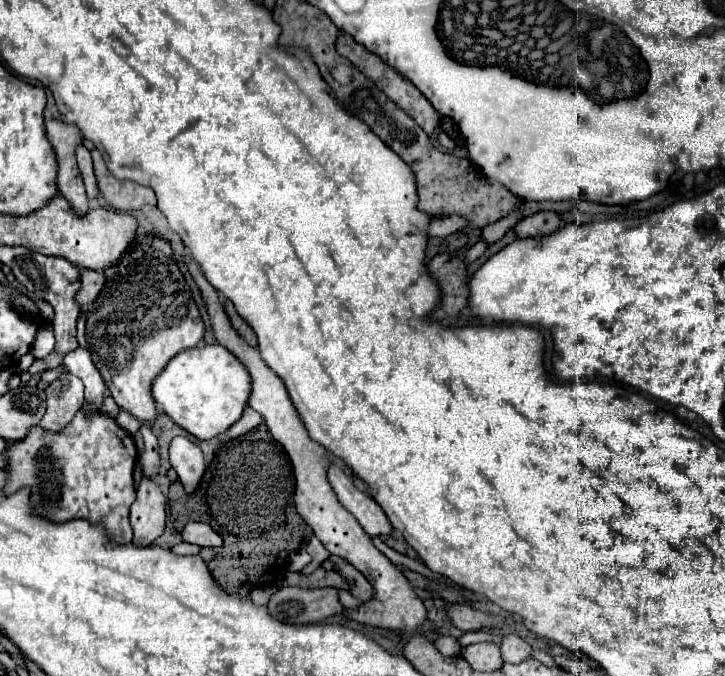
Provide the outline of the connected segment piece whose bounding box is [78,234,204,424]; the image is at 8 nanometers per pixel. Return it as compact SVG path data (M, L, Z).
M138 234L132 250L120 260L118 266L104 270L104 274L108 278L104 290L86 310L86 322L78 322L78 346L92 354L92 360L120 410L126 410L140 422L154 424L158 412L154 410L156 404L150 384L154 382L154 376L158 376L158 372L162 372L162 368L174 358L174 354L194 348L204 338L204 324L194 304L192 292L178 264L172 260L172 248L166 240Z

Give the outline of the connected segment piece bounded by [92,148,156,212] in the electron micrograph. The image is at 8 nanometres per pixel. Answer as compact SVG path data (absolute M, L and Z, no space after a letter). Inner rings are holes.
M96 148L92 150L92 160L100 194L106 198L108 204L112 204L112 208L116 208L118 212L130 212L130 210L140 210L142 206L156 206L156 194L148 186L116 180L106 168Z

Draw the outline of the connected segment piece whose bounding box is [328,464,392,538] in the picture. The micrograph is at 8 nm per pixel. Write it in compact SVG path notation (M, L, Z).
M334 464L328 470L328 478L330 484L338 496L338 500L348 508L348 512L354 514L354 518L360 522L360 526L364 528L364 532L368 532L368 536L390 536L392 534L392 526L386 518L386 514L382 512L382 508L366 494L362 494L360 490L354 488L352 480Z

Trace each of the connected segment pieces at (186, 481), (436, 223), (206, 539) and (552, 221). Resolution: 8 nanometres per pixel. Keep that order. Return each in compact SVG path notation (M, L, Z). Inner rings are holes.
M176 436L170 442L170 464L178 472L178 478L186 494L192 494L194 488L198 488L206 470L202 450L188 438Z
M462 216L434 218L432 224L430 224L430 228L428 228L428 234L430 234L430 236L440 236L440 238L444 238L444 236L450 236L450 234L458 232L458 230L464 228L466 224L468 224L468 222L466 222L466 218L462 218Z
M188 522L182 530L182 538L184 538L184 542L198 544L202 548L222 546L222 538L208 524L202 524L202 522Z
M538 212L534 216L528 216L524 220L520 220L516 224L516 234L520 238L528 238L528 236L544 236L548 232L554 232L556 228L560 228L560 214L556 212Z

